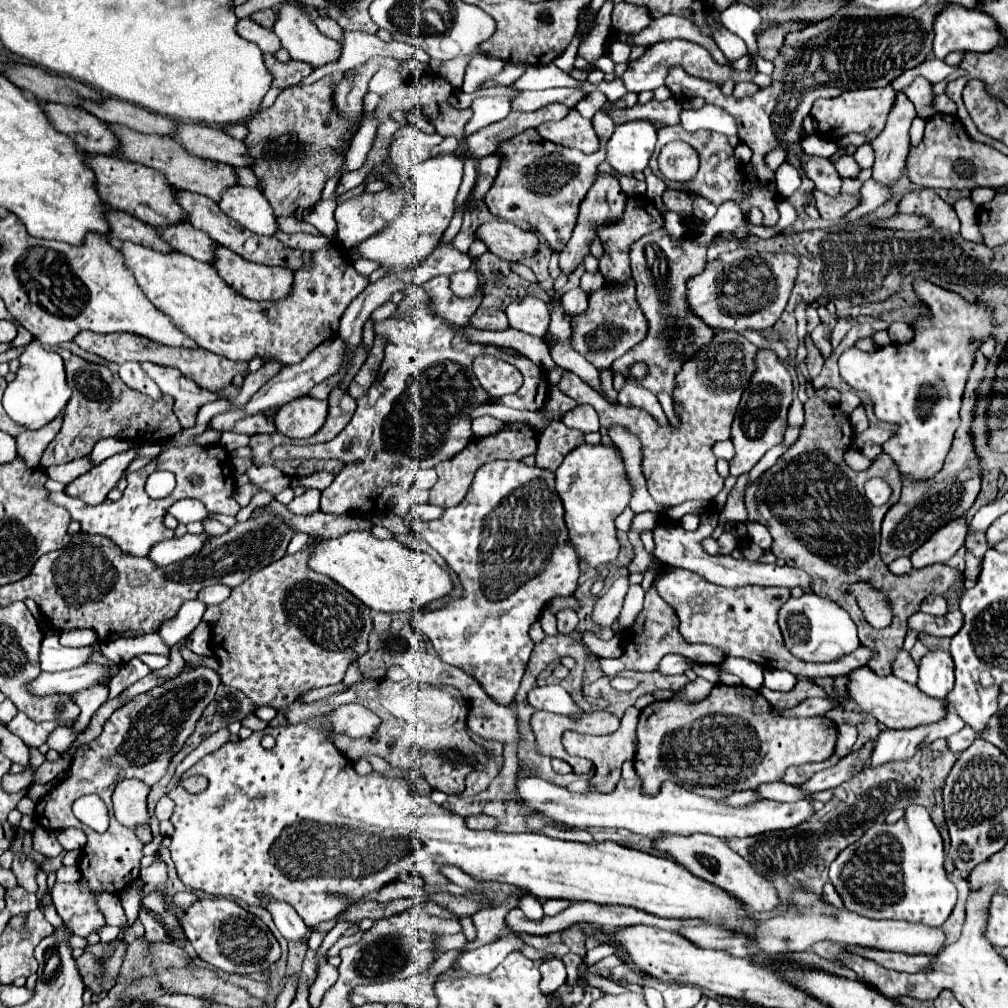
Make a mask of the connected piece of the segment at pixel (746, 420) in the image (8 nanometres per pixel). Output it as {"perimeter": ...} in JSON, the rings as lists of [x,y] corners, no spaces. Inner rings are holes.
{"perimeter":[[[761,349],[757,353],[757,371],[751,379],[751,385],[743,393],[743,399],[739,403],[735,421],[733,421],[733,435],[731,441],[735,445],[735,457],[731,459],[731,475],[739,477],[743,473],[749,473],[755,463],[775,445],[783,441],[785,429],[787,429],[787,411],[791,405],[793,395],[793,383],[791,375],[785,369],[785,365],[779,361],[779,357],[773,351]]]}

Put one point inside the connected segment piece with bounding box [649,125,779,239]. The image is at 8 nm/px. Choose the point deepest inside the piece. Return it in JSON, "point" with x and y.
{"point":[719,179]}

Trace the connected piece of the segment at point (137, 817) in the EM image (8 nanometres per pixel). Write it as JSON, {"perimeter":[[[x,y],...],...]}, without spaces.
{"perimeter":[[[125,779],[117,783],[113,793],[113,811],[121,825],[131,827],[137,831],[137,835],[147,843],[151,841],[151,831],[147,823],[147,795],[149,787],[139,779]]]}

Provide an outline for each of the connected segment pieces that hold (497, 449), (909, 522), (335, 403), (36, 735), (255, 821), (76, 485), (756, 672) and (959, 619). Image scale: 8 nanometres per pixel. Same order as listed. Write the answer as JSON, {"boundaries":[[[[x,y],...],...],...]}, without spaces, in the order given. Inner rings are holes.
{"boundaries":[[[[507,423],[501,431],[497,431],[493,435],[477,437],[461,453],[457,453],[455,457],[435,465],[439,481],[431,489],[429,503],[437,505],[437,507],[443,507],[443,509],[459,505],[465,499],[467,489],[469,489],[471,481],[473,481],[473,475],[481,465],[485,465],[489,461],[497,461],[497,459],[523,459],[527,455],[533,455],[535,451],[537,451],[537,431],[531,429],[525,423]]],[[[973,353],[973,369],[969,371],[969,377],[967,377],[967,385],[965,385],[965,395],[963,395],[963,405],[961,405],[961,425],[955,433],[955,441],[953,441],[953,447],[945,459],[945,465],[941,469],[941,473],[937,477],[933,477],[931,481],[921,481],[921,483],[913,483],[911,479],[903,477],[903,491],[901,491],[901,499],[887,511],[885,519],[883,519],[883,527],[881,527],[881,559],[889,565],[893,559],[901,557],[901,555],[911,555],[917,547],[921,547],[933,533],[935,529],[939,529],[941,525],[949,523],[951,519],[957,519],[957,517],[963,517],[967,513],[967,509],[973,505],[977,493],[979,493],[979,485],[981,485],[981,473],[979,473],[979,461],[977,461],[977,455],[975,455],[975,449],[973,449],[973,443],[971,443],[971,435],[969,435],[969,425],[971,425],[971,419],[973,419],[973,407],[975,407],[975,393],[973,389],[977,389],[979,385],[979,375],[985,371],[985,357],[983,353]]],[[[341,385],[333,387],[333,391],[329,393],[329,415],[325,425],[309,439],[305,439],[303,445],[309,443],[325,443],[331,441],[333,437],[337,437],[341,433],[341,429],[345,429],[345,425],[351,421],[353,413],[355,413],[355,399],[341,389]]],[[[17,713],[7,727],[9,727],[11,733],[15,733],[17,737],[21,737],[29,747],[39,747],[39,745],[47,743],[49,733],[51,733],[53,729],[61,727],[61,723],[59,723],[59,721],[35,723],[35,721],[29,719],[25,713]]],[[[343,705],[327,715],[325,721],[315,719],[313,725],[299,723],[287,727],[267,727],[265,731],[255,731],[249,739],[241,739],[237,743],[229,741],[221,749],[205,755],[197,761],[197,765],[180,776],[180,780],[191,775],[205,775],[209,779],[209,787],[199,795],[187,793],[181,785],[175,785],[169,791],[169,797],[175,801],[175,811],[171,815],[171,823],[175,827],[175,833],[171,835],[171,859],[177,867],[179,879],[189,889],[241,899],[247,905],[259,905],[257,893],[263,891],[295,907],[305,925],[315,927],[323,921],[337,919],[349,903],[379,891],[387,883],[405,879],[411,873],[421,875],[427,885],[443,887],[449,881],[439,873],[439,867],[449,863],[461,867],[473,879],[511,883],[537,895],[539,899],[629,905],[657,917],[703,919],[709,925],[745,929],[747,933],[753,931],[755,921],[747,917],[747,907],[741,901],[695,877],[673,859],[649,855],[611,841],[585,845],[551,839],[543,833],[471,831],[463,817],[435,805],[429,797],[413,793],[409,781],[405,779],[387,779],[375,771],[365,777],[357,775],[351,761],[341,755],[329,733],[321,729],[321,725],[329,723],[335,733],[363,737],[373,733],[381,719],[363,705]],[[267,733],[277,739],[277,745],[271,751],[261,747],[261,737]],[[337,893],[345,895],[345,899],[337,899]]],[[[133,445],[129,451],[105,459],[99,467],[93,467],[89,473],[77,477],[73,483],[67,485],[65,493],[71,497],[79,497],[87,505],[103,503],[107,499],[107,493],[119,483],[121,477],[125,477],[125,471],[135,457],[137,445]]],[[[727,657],[723,661],[723,669],[735,673],[741,679],[741,683],[749,689],[761,689],[763,687],[763,669],[761,669],[761,665],[753,665],[751,661]]],[[[955,609],[943,617],[933,617],[933,615],[919,611],[909,619],[909,627],[917,629],[919,633],[925,631],[935,637],[953,637],[963,627],[963,613]]]]}

